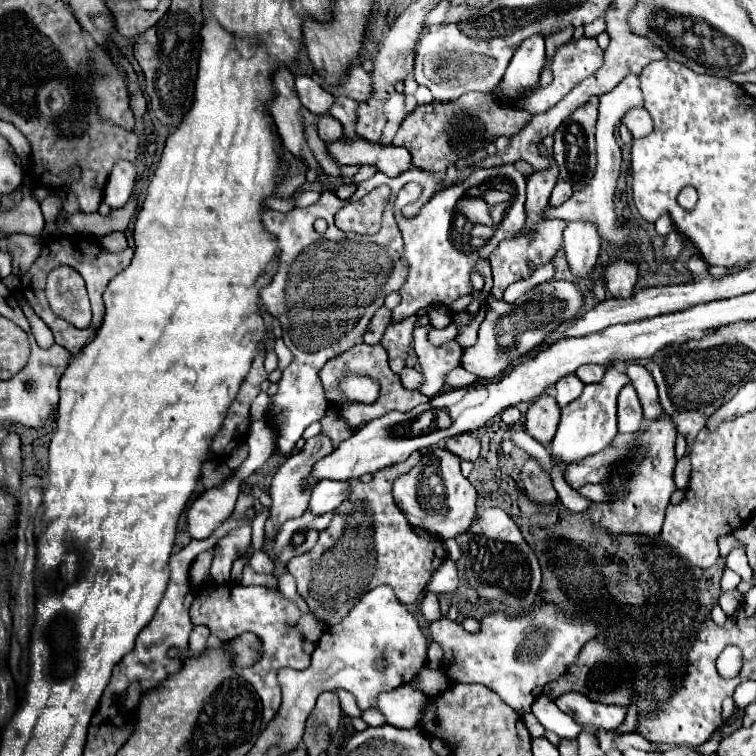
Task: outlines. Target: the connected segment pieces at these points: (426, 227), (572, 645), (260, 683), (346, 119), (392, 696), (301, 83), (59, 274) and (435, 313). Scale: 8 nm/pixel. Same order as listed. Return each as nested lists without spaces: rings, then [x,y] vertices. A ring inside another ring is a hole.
[[[496,165],[490,169],[478,169],[468,179],[438,191],[422,207],[422,211],[416,217],[406,219],[406,217],[398,215],[398,227],[404,237],[404,257],[410,263],[410,273],[408,273],[404,287],[400,289],[402,303],[392,311],[392,317],[396,321],[402,321],[402,319],[414,315],[422,307],[430,307],[430,305],[438,305],[438,303],[450,307],[450,303],[456,301],[458,297],[470,295],[472,293],[470,273],[474,271],[476,261],[490,257],[490,253],[498,247],[500,241],[504,241],[506,237],[514,237],[522,231],[522,225],[526,221],[524,199],[526,199],[524,175],[518,173],[518,169],[514,165]],[[510,167],[512,167],[512,183],[510,183],[510,173],[508,173]],[[492,179],[496,179],[496,185],[504,185],[504,191],[508,191],[512,195],[510,209],[504,213],[504,219],[498,223],[496,229],[486,231],[486,237],[480,235],[478,227],[474,229],[474,235],[472,235],[472,231],[470,231],[470,235],[462,233],[462,223],[458,223],[458,217],[456,217],[456,201],[466,197],[468,189],[484,185]]]
[[[540,603],[526,613],[512,617],[504,611],[494,611],[482,619],[480,633],[472,635],[462,629],[460,623],[450,619],[434,621],[428,627],[432,641],[438,641],[444,649],[442,673],[450,677],[450,683],[480,683],[500,695],[500,699],[514,711],[530,711],[532,703],[542,689],[568,673],[570,665],[578,659],[580,649],[598,635],[598,623],[588,617],[572,615],[554,603]]]
[[[204,583],[190,605],[190,617],[194,625],[206,625],[212,635],[217,636],[221,641],[229,641],[246,631],[256,633],[262,639],[264,655],[262,659],[246,669],[236,669],[246,681],[252,683],[256,693],[262,699],[262,729],[280,707],[280,685],[278,685],[278,669],[292,667],[292,669],[306,669],[310,665],[310,655],[304,653],[302,643],[304,637],[298,627],[290,627],[288,623],[298,623],[300,609],[296,601],[284,597],[278,589],[268,589],[260,585],[240,585],[240,583],[226,583],[226,585],[214,585]]]
[[[338,97],[330,109],[330,115],[342,123],[344,139],[354,139],[354,121],[356,121],[356,101],[348,97]]]
[[[402,685],[390,693],[382,693],[378,697],[376,709],[388,719],[394,727],[416,727],[418,717],[422,717],[422,709],[426,709],[428,695],[412,685]]]
[[[298,75],[296,77],[296,93],[300,97],[302,107],[306,107],[314,115],[328,115],[328,109],[334,103],[332,93],[322,89],[312,77]]]
[[[58,267],[47,277],[45,293],[52,311],[76,327],[88,327],[92,321],[90,301],[82,275],[70,267]]]
[[[432,307],[428,317],[434,327],[446,327],[452,323],[452,313],[446,307]]]

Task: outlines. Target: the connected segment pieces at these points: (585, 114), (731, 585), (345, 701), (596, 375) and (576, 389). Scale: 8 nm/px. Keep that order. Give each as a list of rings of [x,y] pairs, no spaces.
[[[590,97],[586,105],[576,109],[554,133],[554,159],[560,169],[560,177],[570,181],[572,189],[582,189],[582,185],[588,185],[592,181],[594,169],[596,169],[596,149],[594,149],[594,125],[598,115],[598,97]]]
[[[726,568],[720,581],[721,591],[725,592],[735,589],[741,580],[737,573]]]
[[[338,691],[338,697],[340,697],[340,707],[342,707],[342,711],[346,711],[350,717],[360,717],[360,715],[362,715],[362,709],[356,707],[356,701],[354,701],[354,697],[352,697],[350,693]]]
[[[590,363],[590,365],[578,367],[578,369],[576,369],[576,375],[588,385],[588,383],[598,383],[598,381],[602,379],[604,371],[606,371],[604,365],[592,365],[592,363]]]
[[[566,375],[562,381],[556,383],[556,401],[560,407],[566,407],[570,401],[574,401],[584,389],[584,383],[576,375]]]

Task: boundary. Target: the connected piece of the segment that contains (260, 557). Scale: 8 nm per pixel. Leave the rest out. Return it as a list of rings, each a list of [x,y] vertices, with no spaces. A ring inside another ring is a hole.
[[[264,551],[254,553],[248,563],[252,565],[252,569],[254,569],[256,573],[274,573],[274,561],[272,561],[272,557],[266,555]]]

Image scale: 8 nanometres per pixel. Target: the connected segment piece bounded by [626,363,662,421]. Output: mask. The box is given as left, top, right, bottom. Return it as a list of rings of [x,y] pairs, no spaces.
[[[630,363],[626,369],[626,375],[630,377],[630,383],[634,385],[634,389],[640,397],[640,403],[644,407],[644,417],[648,421],[658,419],[662,415],[662,407],[660,407],[658,389],[656,389],[656,383],[654,383],[650,371],[638,363]]]

